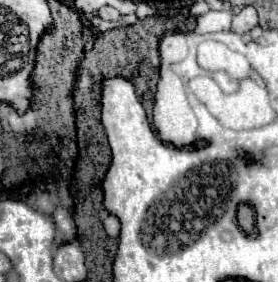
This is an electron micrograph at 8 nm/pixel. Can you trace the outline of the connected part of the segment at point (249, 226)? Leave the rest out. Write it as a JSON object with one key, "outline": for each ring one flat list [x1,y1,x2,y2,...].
{"outline":[[241,205,239,211,237,211,237,217,239,217,239,225,249,233,253,231,253,211,249,205]]}

